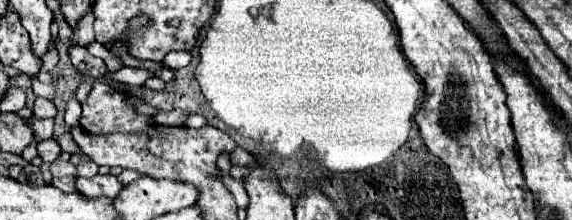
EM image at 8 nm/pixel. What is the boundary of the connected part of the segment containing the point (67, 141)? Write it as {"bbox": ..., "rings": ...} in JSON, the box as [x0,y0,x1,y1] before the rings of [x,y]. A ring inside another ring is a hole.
{"bbox":[56,133,80,155],"rings":[[[62,133],[60,137],[56,137],[56,143],[60,143],[60,147],[62,147],[66,153],[70,153],[70,155],[80,153],[80,151],[78,151],[78,145],[74,143],[74,139],[72,139],[70,133]]]}

